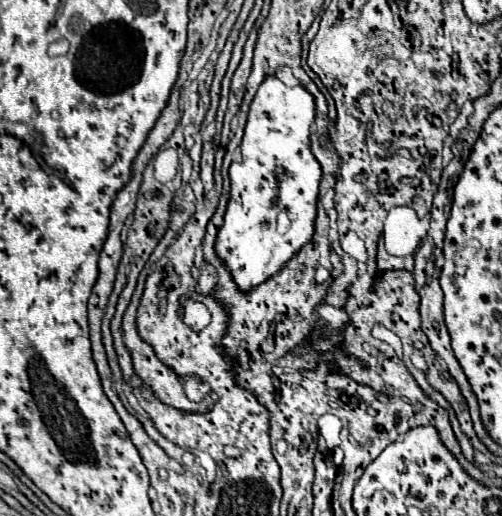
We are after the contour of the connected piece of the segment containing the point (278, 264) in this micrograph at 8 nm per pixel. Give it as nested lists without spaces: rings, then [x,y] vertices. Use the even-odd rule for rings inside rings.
[[[275,74],[265,76],[259,86],[245,126],[245,134],[241,140],[241,160],[235,160],[229,168],[231,178],[231,196],[227,204],[227,212],[223,224],[217,232],[215,254],[221,258],[223,266],[233,276],[233,282],[241,292],[249,292],[277,274],[311,238],[315,230],[317,216],[317,198],[319,198],[319,182],[321,182],[321,166],[311,152],[311,126],[315,122],[315,100],[313,94],[299,86],[285,86]],[[285,212],[289,218],[289,228],[285,234],[277,232],[277,214]]]

